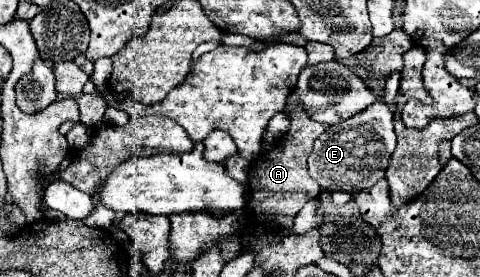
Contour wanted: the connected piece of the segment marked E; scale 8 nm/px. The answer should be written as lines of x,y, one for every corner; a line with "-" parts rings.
378,101
366,111
350,117
348,121
330,125
314,141
314,151
310,155
310,177
316,179
322,185
322,189
348,191
356,197
358,191
374,187
376,181
384,177
394,149
394,113
386,103

